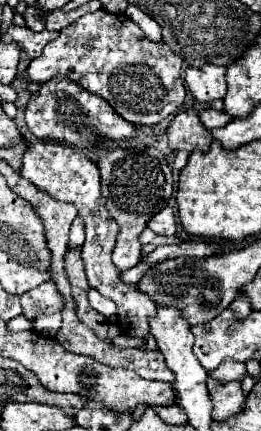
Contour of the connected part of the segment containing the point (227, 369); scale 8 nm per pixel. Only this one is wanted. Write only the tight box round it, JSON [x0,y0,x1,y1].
[209,361,245,381]

